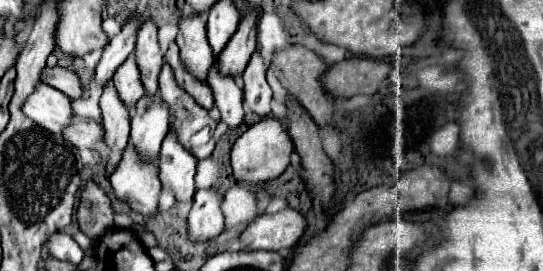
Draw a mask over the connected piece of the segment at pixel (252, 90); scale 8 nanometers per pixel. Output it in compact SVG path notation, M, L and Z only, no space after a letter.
M258 51L252 55L242 79L244 79L244 103L250 107L250 111L260 117L270 115L272 89L266 81L266 63Z

